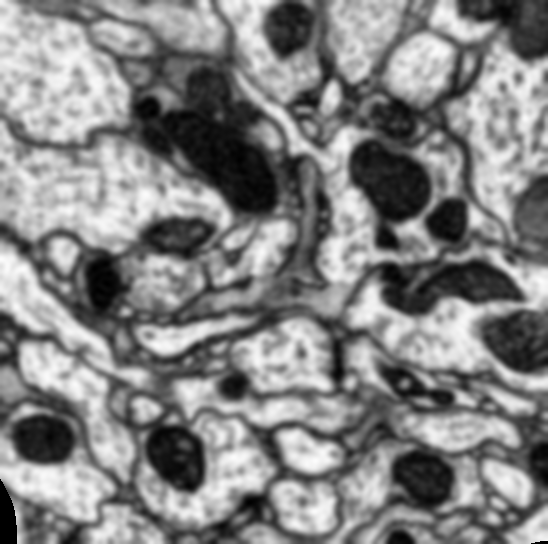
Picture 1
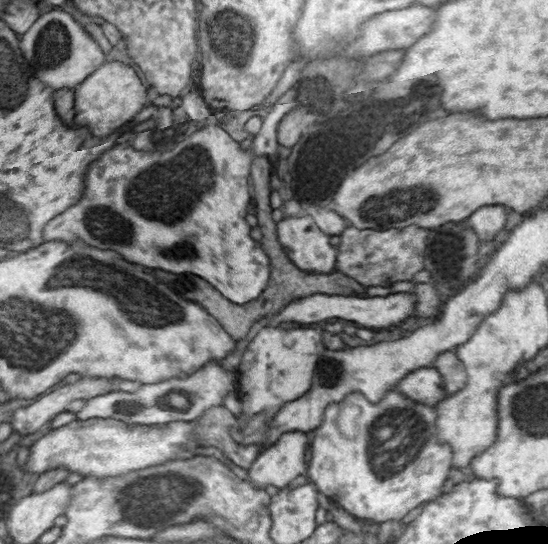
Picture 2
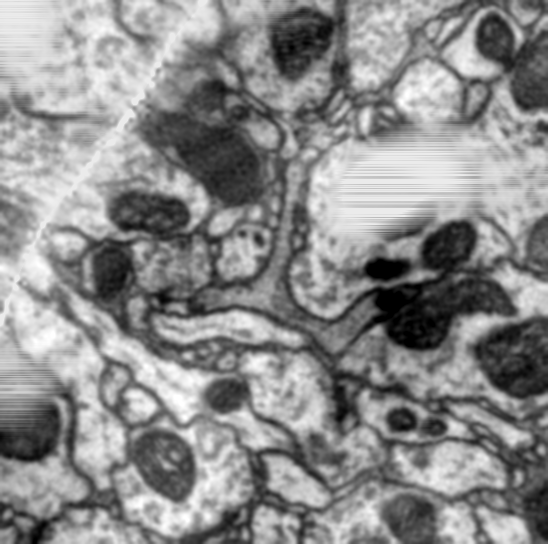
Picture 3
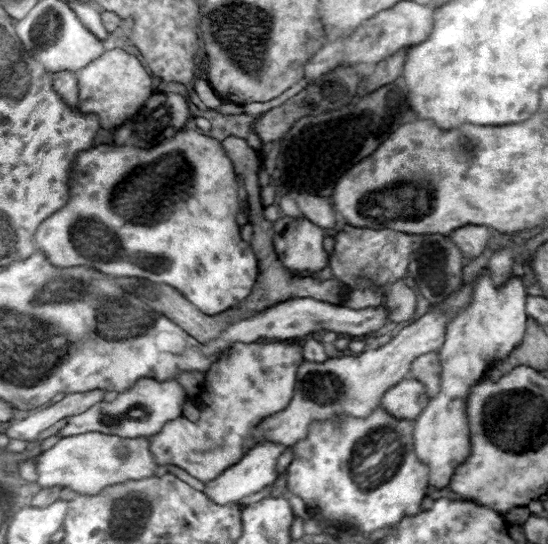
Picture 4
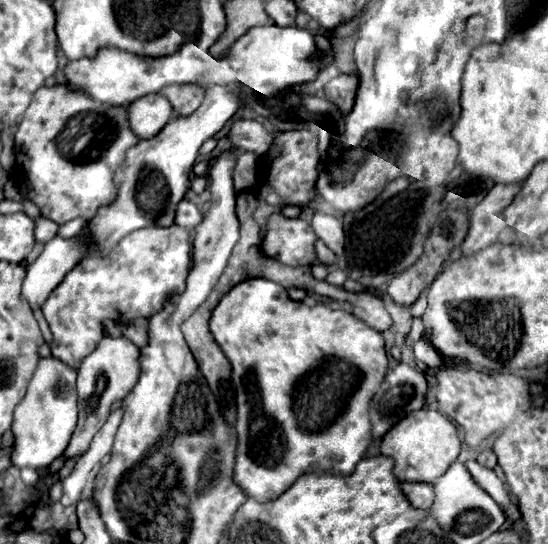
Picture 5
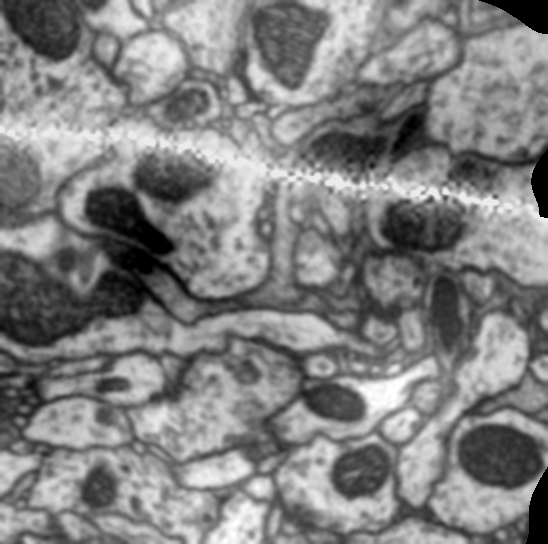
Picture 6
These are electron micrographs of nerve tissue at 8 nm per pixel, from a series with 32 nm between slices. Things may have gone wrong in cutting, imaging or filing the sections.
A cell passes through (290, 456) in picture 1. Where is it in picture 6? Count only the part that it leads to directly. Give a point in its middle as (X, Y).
(235, 467)

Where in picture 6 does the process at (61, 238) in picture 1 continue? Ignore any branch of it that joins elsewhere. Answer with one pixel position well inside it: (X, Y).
(479, 287)

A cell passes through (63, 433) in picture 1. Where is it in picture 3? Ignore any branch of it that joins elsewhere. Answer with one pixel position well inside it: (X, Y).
(15, 443)

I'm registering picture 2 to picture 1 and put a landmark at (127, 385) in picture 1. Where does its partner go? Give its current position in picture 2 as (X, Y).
(437, 356)

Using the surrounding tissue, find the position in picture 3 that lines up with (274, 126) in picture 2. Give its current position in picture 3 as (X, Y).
(282, 134)

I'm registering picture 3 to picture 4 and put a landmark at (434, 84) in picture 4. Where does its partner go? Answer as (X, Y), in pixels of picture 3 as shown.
(120, 77)

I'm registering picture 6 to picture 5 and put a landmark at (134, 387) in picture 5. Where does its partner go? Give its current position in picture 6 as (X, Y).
(124, 352)

